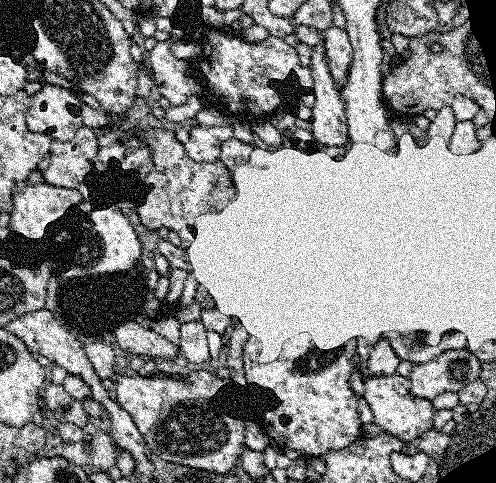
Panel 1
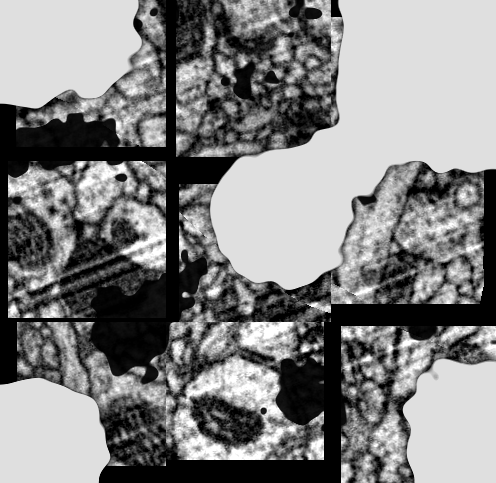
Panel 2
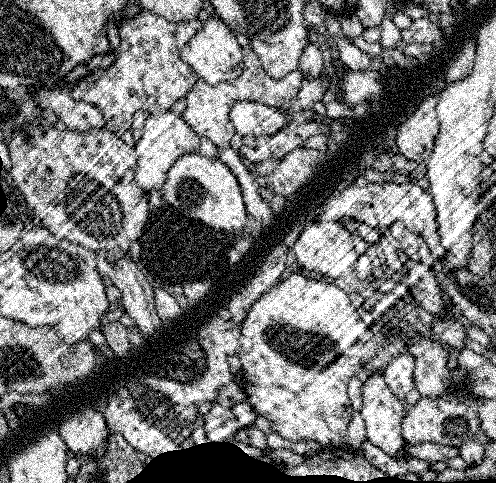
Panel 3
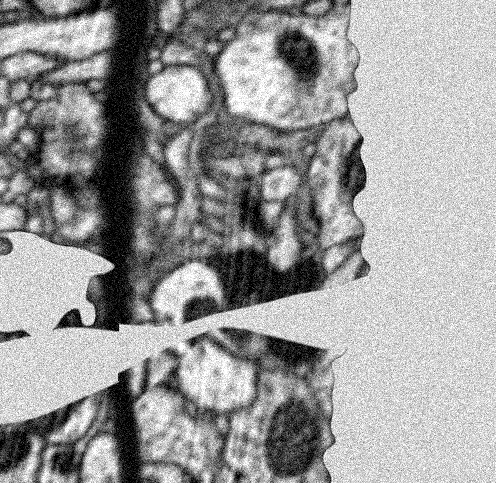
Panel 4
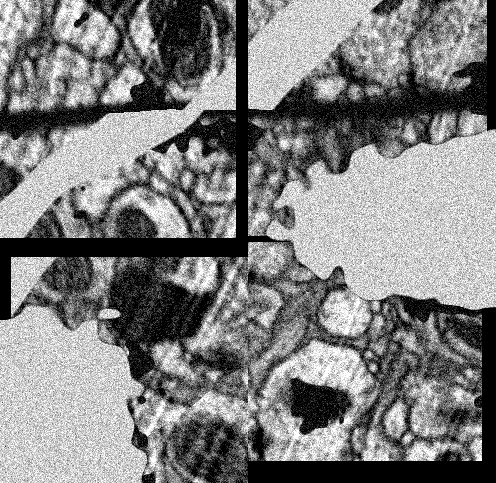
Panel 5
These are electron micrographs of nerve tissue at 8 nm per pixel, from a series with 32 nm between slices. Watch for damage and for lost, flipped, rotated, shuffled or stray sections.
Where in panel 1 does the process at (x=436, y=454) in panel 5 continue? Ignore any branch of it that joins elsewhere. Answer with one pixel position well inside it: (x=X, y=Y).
(x=451, y=371)

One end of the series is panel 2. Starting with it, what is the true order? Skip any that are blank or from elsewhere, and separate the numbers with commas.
2, 3, 5, 4, 1

